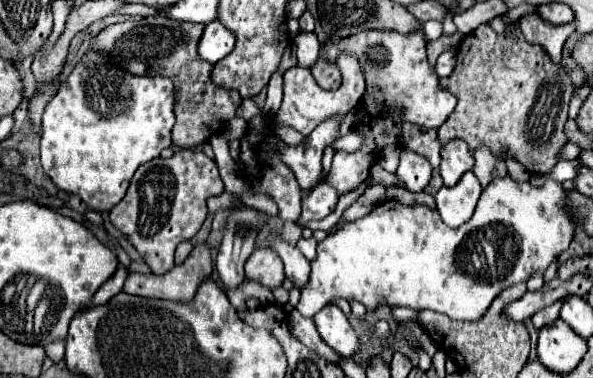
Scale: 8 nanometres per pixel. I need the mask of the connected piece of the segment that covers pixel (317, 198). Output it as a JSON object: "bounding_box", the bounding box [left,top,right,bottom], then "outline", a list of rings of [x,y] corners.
{"bounding_box":[297,183,339,225],"outline":[[[329,183],[317,185],[315,189],[309,191],[309,195],[303,197],[303,211],[301,211],[301,217],[297,219],[297,223],[305,225],[307,221],[327,217],[333,211],[337,199],[339,199],[339,193],[333,191],[333,187],[329,187]]]}

